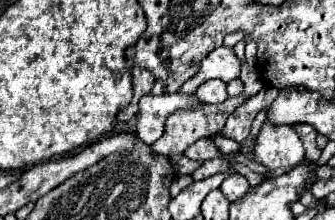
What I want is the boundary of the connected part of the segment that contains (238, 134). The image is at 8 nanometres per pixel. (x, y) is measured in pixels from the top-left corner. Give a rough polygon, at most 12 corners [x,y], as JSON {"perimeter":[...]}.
{"perimeter":[[264,86],[234,110],[222,128],[224,138],[242,144],[254,116],[270,106],[280,90]]}

